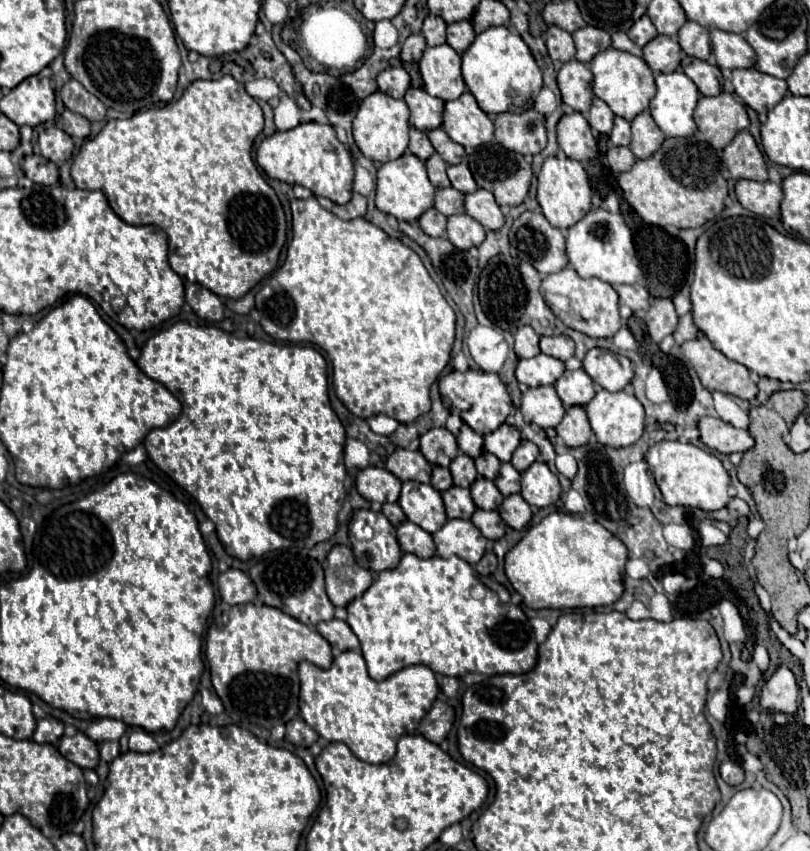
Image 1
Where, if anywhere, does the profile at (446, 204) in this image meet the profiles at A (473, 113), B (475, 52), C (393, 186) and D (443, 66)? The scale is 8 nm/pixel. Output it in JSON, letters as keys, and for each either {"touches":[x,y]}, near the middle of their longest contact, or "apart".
{"A":"apart","B":"apart","C":{"touches":[433,198]},"D":"apart"}

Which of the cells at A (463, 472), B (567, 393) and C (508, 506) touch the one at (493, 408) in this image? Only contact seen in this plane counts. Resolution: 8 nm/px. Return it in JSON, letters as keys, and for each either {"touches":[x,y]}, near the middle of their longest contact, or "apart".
{"A":"apart","B":"apart","C":"apart"}

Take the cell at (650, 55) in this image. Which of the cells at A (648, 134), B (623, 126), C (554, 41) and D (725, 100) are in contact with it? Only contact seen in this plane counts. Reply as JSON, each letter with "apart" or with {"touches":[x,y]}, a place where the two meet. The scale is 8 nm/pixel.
{"A":"apart","B":"apart","C":"apart","D":"apart"}

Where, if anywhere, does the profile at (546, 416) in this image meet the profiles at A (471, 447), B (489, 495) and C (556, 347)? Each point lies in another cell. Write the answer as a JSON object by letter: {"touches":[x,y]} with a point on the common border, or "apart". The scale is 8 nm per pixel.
{"A":"apart","B":"apart","C":"apart"}

